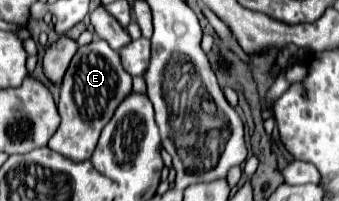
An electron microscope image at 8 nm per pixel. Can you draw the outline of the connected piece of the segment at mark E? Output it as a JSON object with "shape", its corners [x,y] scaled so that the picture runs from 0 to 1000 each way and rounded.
{"shape":[[[277,189],[277,209],[236,229],[183,408],[171,507],[183,607],[159,657],[159,677],[147,687],[142,736],[224,806],[265,796],[301,637],[319,617],[342,527],[378,478],[383,448],[389,448],[389,378],[378,378],[378,358],[354,328],[348,259],[319,239],[319,219],[295,189]]]}

